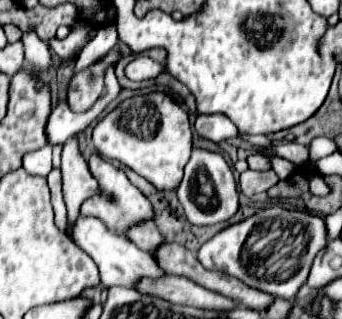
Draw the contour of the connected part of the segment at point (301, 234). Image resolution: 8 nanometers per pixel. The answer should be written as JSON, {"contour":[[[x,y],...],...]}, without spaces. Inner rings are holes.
{"contour":[[[270,207],[254,217],[248,217],[206,241],[198,251],[198,261],[210,271],[224,271],[248,287],[272,293],[274,297],[294,299],[306,283],[314,255],[326,245],[324,219],[302,213]]]}

